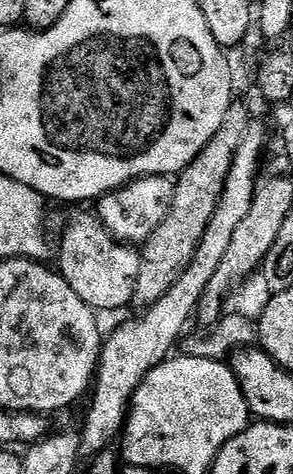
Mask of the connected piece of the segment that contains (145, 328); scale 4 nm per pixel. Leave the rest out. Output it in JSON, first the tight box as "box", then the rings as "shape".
{"box":[80,123,265,455],"shape":[[[258,123],[251,124],[244,143],[240,143],[232,171],[228,171],[228,183],[224,183],[224,195],[220,195],[216,215],[212,215],[212,223],[208,223],[208,231],[204,231],[204,239],[200,241],[200,247],[196,247],[196,255],[184,275],[180,275],[179,281],[174,284],[172,291],[168,291],[168,295],[164,295],[164,299],[156,302],[151,309],[134,315],[138,317],[124,322],[111,337],[109,334],[103,340],[96,384],[89,398],[90,410],[86,413],[86,422],[80,428],[83,454],[97,455],[111,448],[110,443],[117,440],[125,426],[126,416],[130,413],[130,400],[134,398],[140,383],[148,371],[152,371],[175,352],[174,344],[183,340],[187,332],[185,329],[189,327],[190,321],[192,325],[195,320],[200,299],[204,299],[204,291],[208,291],[212,275],[216,275],[224,254],[228,252],[230,241],[236,236],[236,226],[248,216],[252,207],[254,193],[260,184],[258,168],[262,165],[262,152],[265,149],[265,127]]]}

